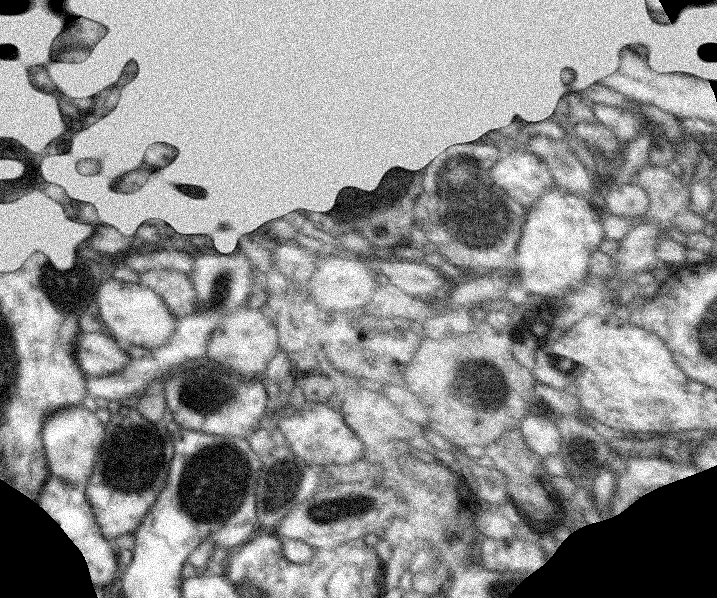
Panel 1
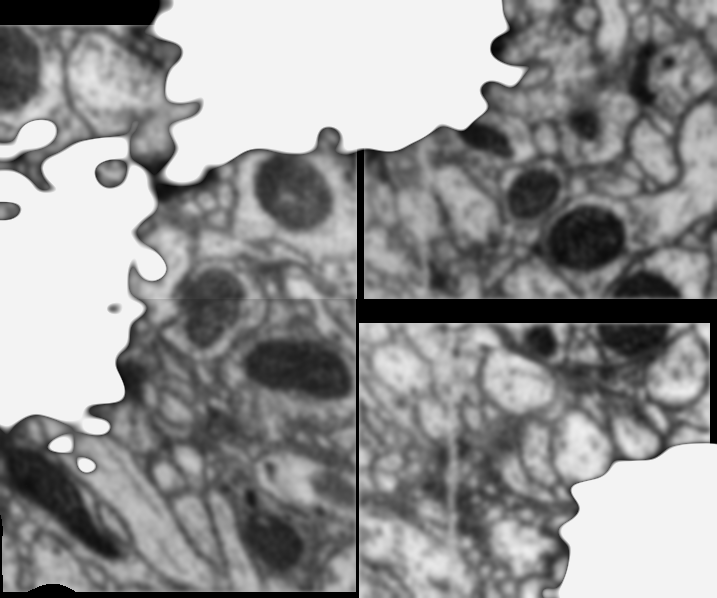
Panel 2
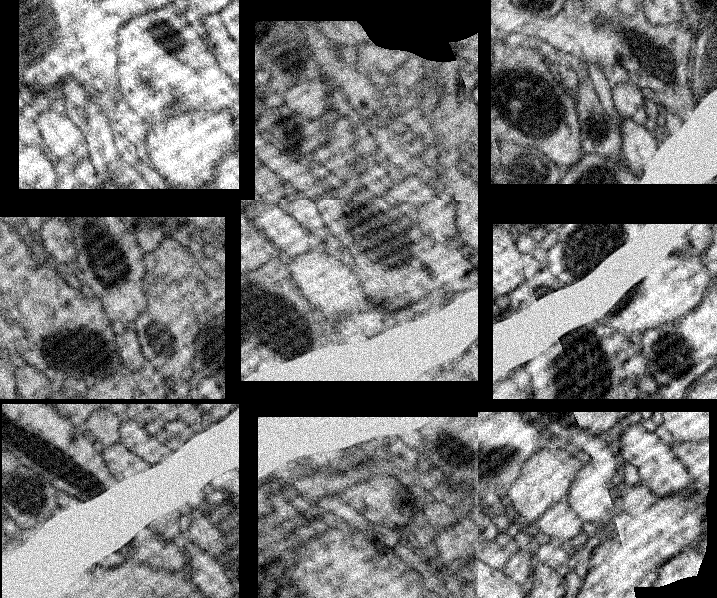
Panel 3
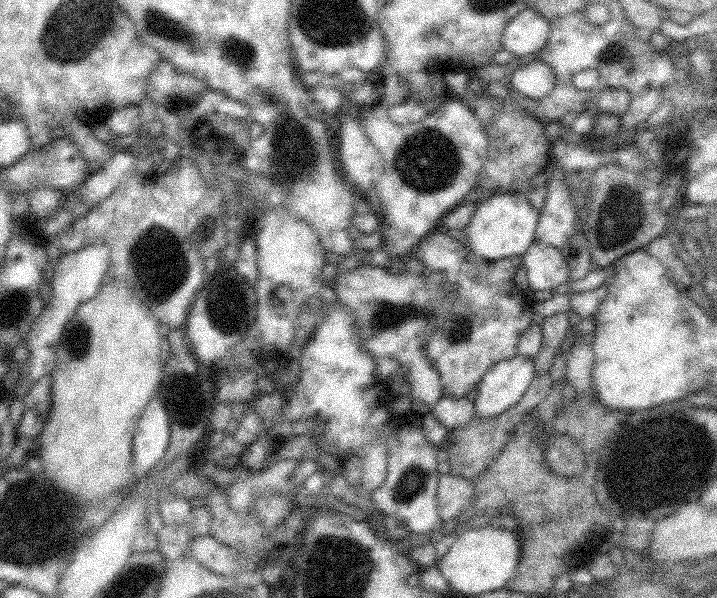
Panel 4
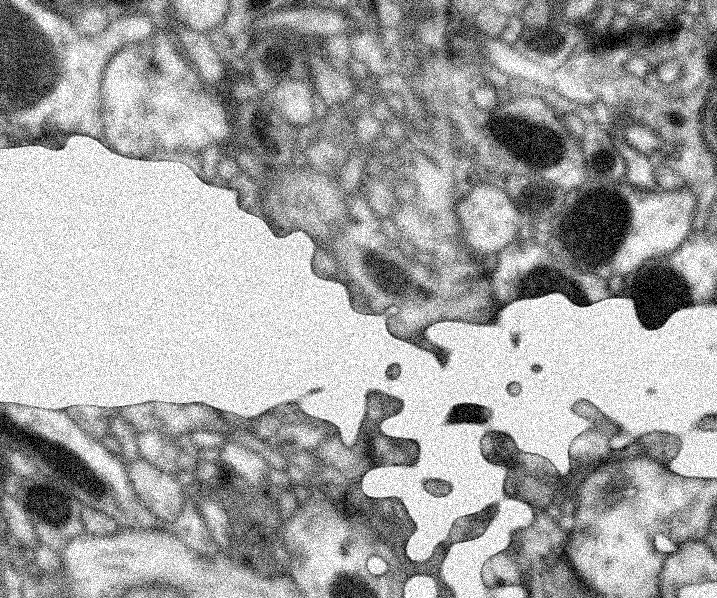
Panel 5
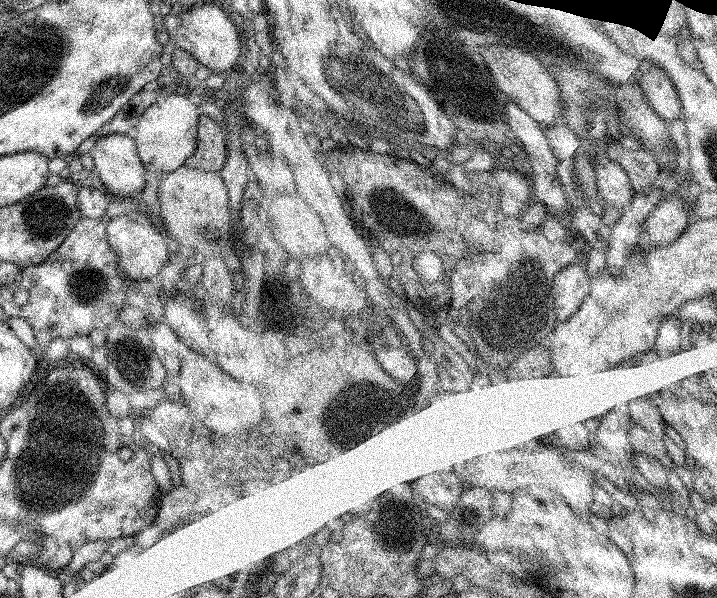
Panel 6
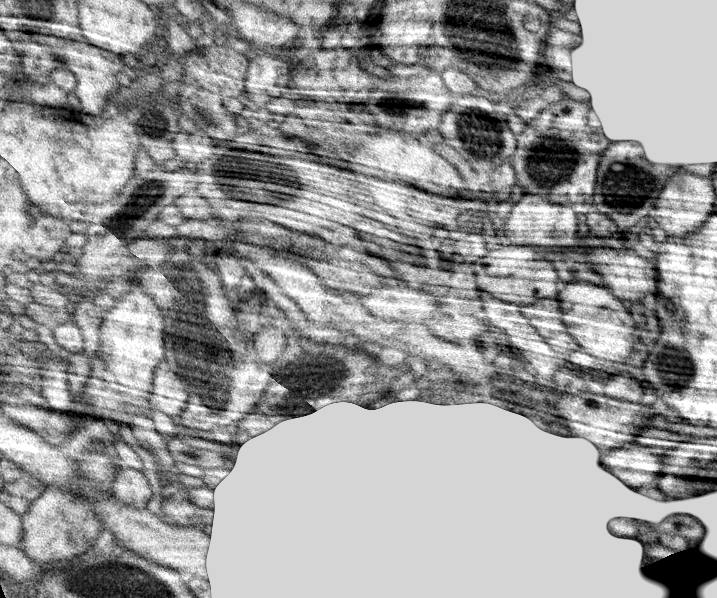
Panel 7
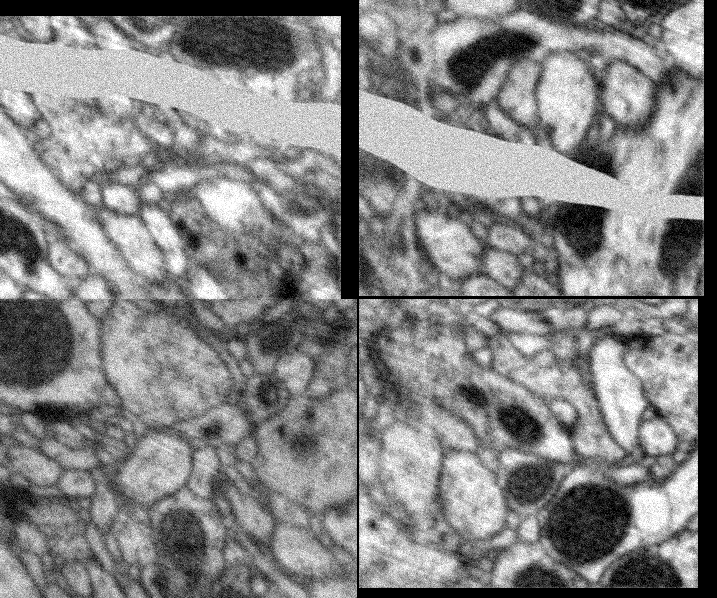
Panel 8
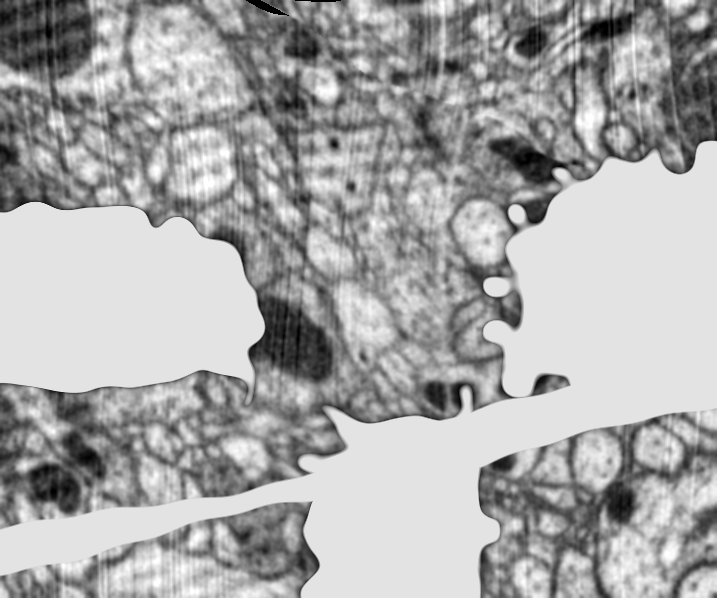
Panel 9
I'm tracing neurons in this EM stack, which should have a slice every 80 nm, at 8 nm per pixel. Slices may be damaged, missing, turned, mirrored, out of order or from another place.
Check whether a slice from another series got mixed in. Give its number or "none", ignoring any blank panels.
4

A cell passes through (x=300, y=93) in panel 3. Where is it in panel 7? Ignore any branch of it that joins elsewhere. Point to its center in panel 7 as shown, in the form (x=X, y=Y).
(x=192, y=147)

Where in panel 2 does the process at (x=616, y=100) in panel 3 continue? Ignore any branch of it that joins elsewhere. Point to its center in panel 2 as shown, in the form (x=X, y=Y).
(x=658, y=157)

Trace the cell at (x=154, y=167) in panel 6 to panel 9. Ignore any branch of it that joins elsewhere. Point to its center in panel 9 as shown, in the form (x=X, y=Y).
(x=598, y=462)

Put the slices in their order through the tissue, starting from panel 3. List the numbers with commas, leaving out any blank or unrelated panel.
3, 5, 9, 8, 1, 2, 7, 6

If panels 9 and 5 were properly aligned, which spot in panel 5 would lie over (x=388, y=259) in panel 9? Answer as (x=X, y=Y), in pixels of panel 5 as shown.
(x=387, y=285)

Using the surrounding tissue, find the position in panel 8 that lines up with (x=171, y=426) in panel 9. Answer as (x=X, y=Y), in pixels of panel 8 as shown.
(x=123, y=171)

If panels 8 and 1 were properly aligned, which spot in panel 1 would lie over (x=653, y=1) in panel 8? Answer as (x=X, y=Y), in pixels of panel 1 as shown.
(x=119, y=437)

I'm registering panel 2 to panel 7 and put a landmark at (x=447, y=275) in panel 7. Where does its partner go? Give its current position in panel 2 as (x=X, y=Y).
(x=459, y=352)

